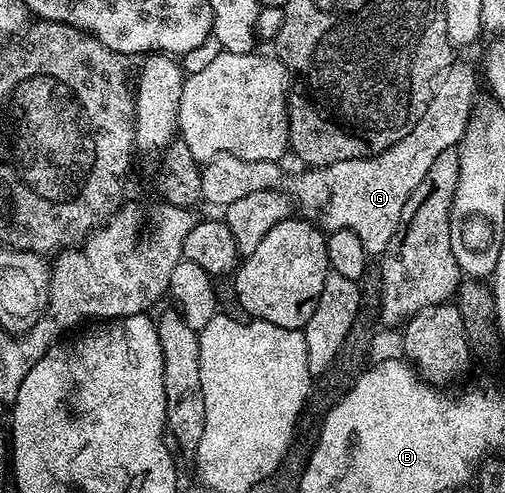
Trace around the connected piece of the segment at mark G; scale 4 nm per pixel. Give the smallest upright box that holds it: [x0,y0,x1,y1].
[292,60,480,256]

